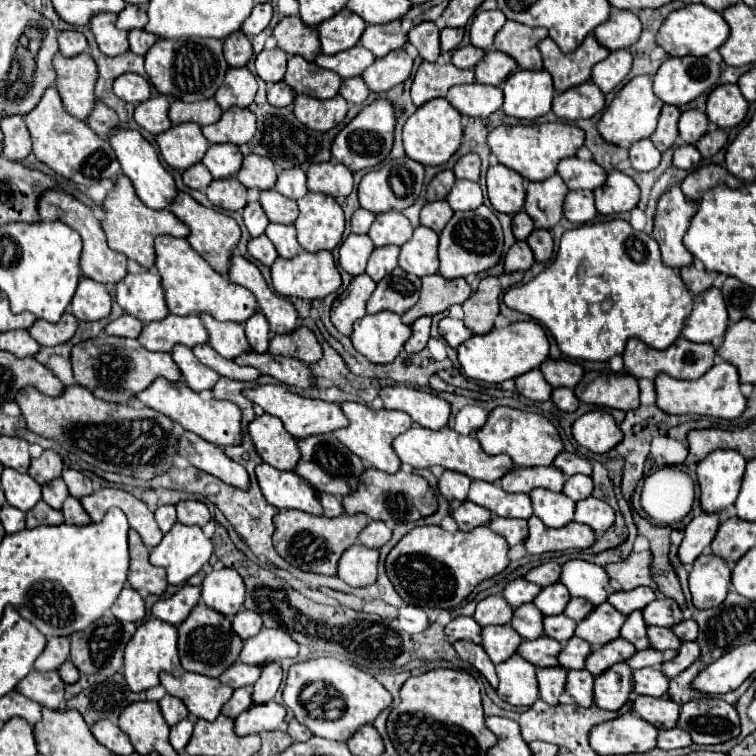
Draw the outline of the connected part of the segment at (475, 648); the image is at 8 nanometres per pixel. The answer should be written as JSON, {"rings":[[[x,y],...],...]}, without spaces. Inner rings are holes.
{"rings":[[[456,641],[454,649],[460,655],[460,659],[472,663],[488,679],[488,683],[494,689],[498,687],[498,677],[496,677],[496,671],[494,671],[494,663],[490,661],[490,657],[486,655],[486,651],[480,645],[476,645],[472,641]]]}

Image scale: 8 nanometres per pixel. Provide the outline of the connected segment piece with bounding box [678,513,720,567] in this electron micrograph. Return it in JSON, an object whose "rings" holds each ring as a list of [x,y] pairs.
{"rings":[[[700,513],[688,523],[688,527],[684,529],[684,541],[678,549],[678,557],[686,567],[692,567],[694,559],[710,547],[718,525],[720,513]]]}

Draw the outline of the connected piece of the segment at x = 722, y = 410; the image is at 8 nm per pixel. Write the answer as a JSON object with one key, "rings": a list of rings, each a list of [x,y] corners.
{"rings":[[[726,361],[714,365],[710,371],[706,371],[706,375],[702,375],[696,381],[680,381],[666,373],[660,373],[654,379],[654,389],[656,389],[656,405],[670,415],[692,413],[692,415],[710,415],[720,419],[736,419],[746,409],[746,399],[740,393],[738,371],[734,365]]]}

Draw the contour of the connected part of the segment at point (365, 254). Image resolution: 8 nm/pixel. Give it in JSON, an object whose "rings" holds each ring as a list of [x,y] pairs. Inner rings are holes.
{"rings":[[[350,235],[340,247],[340,267],[350,275],[364,273],[372,251],[374,243],[370,243],[368,235]]]}

